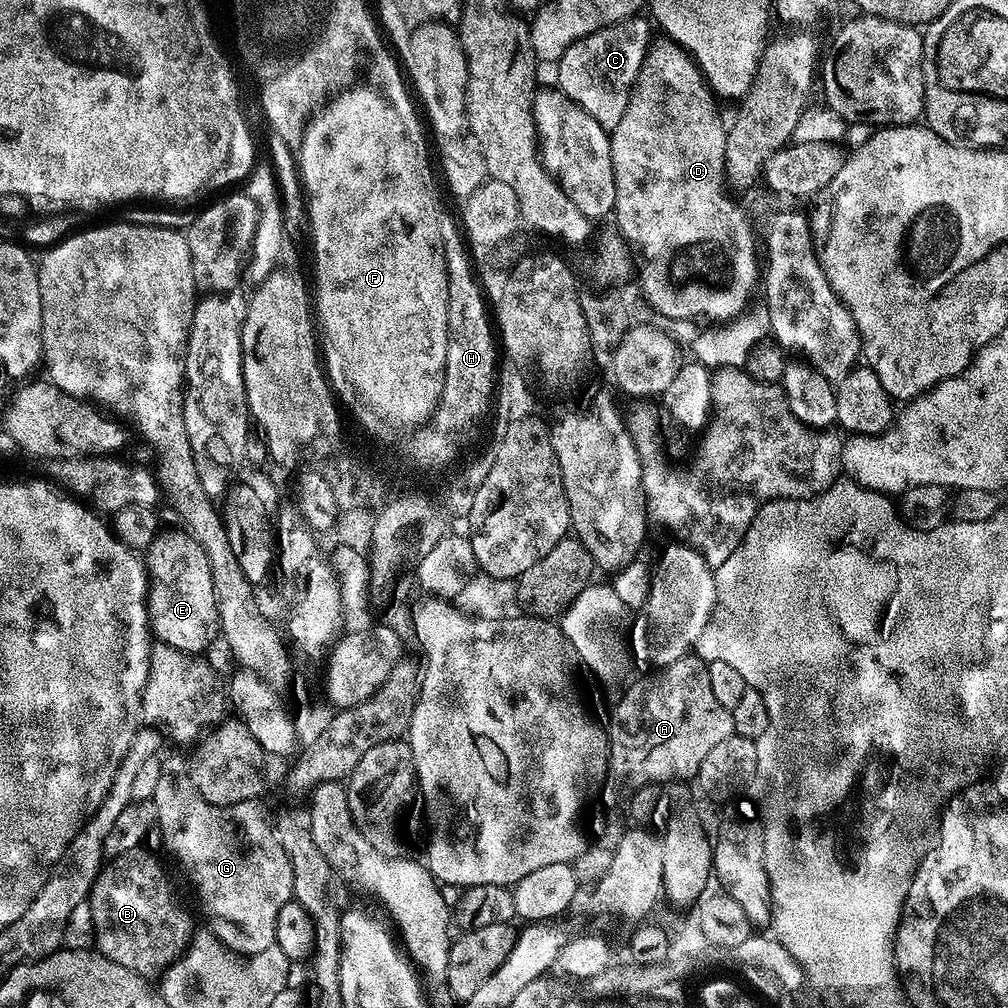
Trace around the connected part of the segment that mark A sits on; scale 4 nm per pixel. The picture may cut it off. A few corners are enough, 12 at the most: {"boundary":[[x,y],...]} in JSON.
{"boundary":[[705,661],[629,683],[606,724],[632,780],[695,781],[734,734]]}

